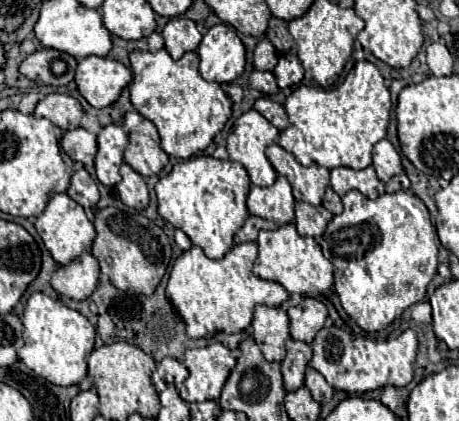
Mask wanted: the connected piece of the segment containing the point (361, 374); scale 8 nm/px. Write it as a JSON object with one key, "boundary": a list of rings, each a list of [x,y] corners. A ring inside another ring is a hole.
{"boundary":[[[325,326],[313,340],[313,360],[309,362],[335,388],[349,394],[363,394],[383,386],[407,386],[413,380],[417,336],[405,330],[399,338],[379,340],[353,336],[337,326]]]}

